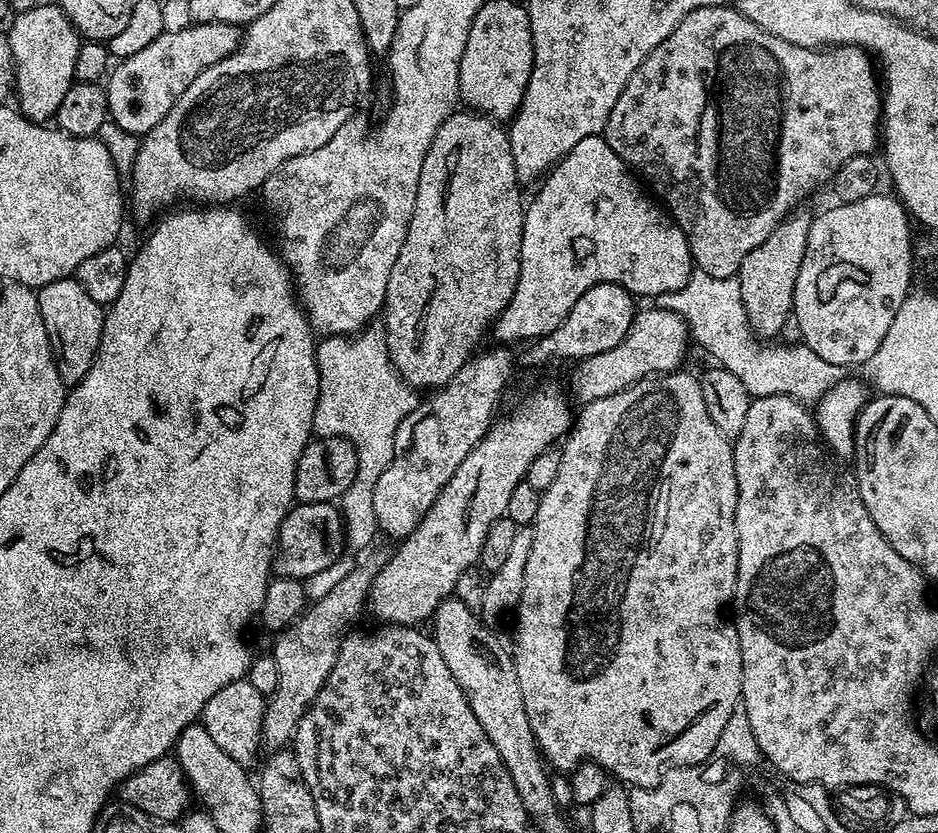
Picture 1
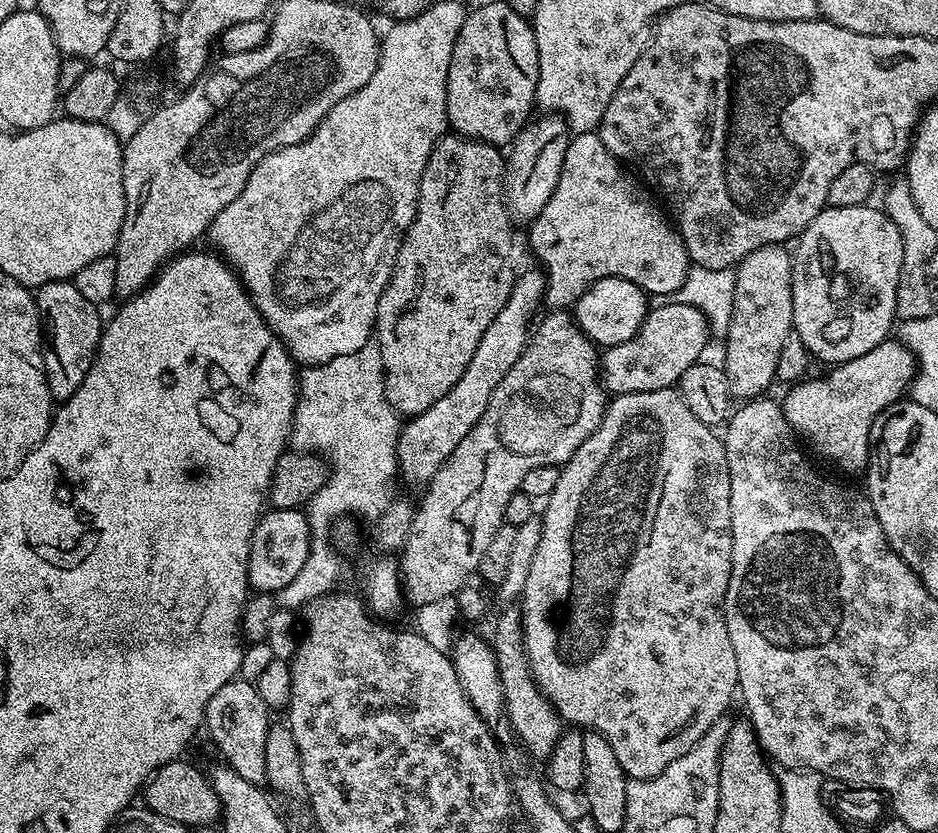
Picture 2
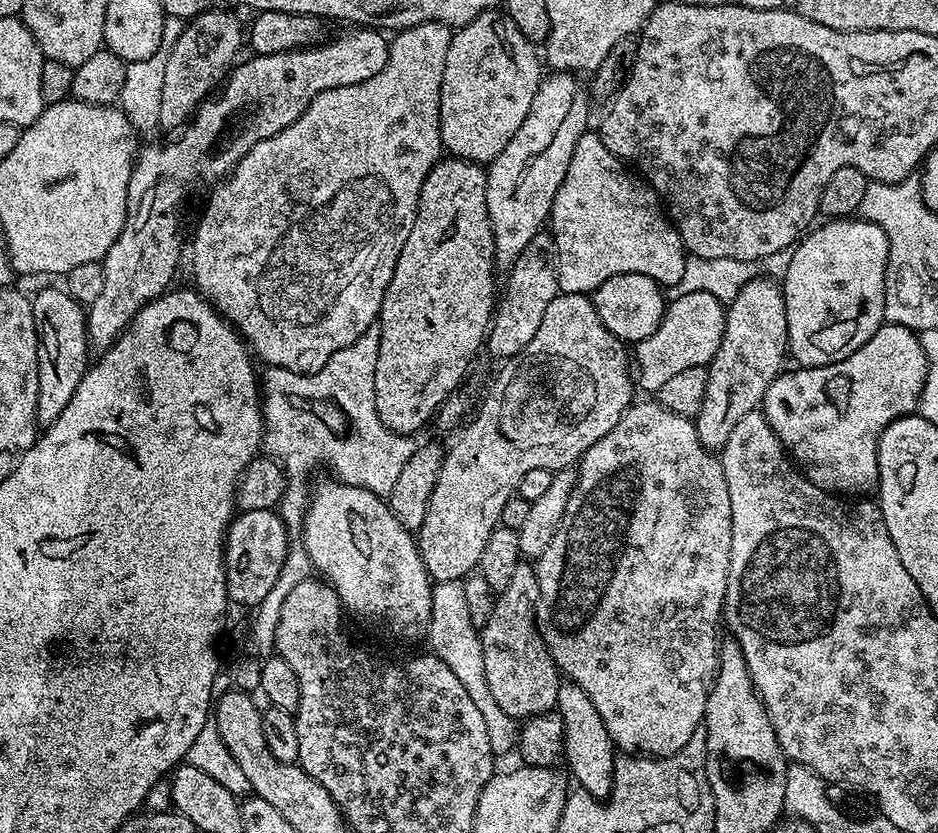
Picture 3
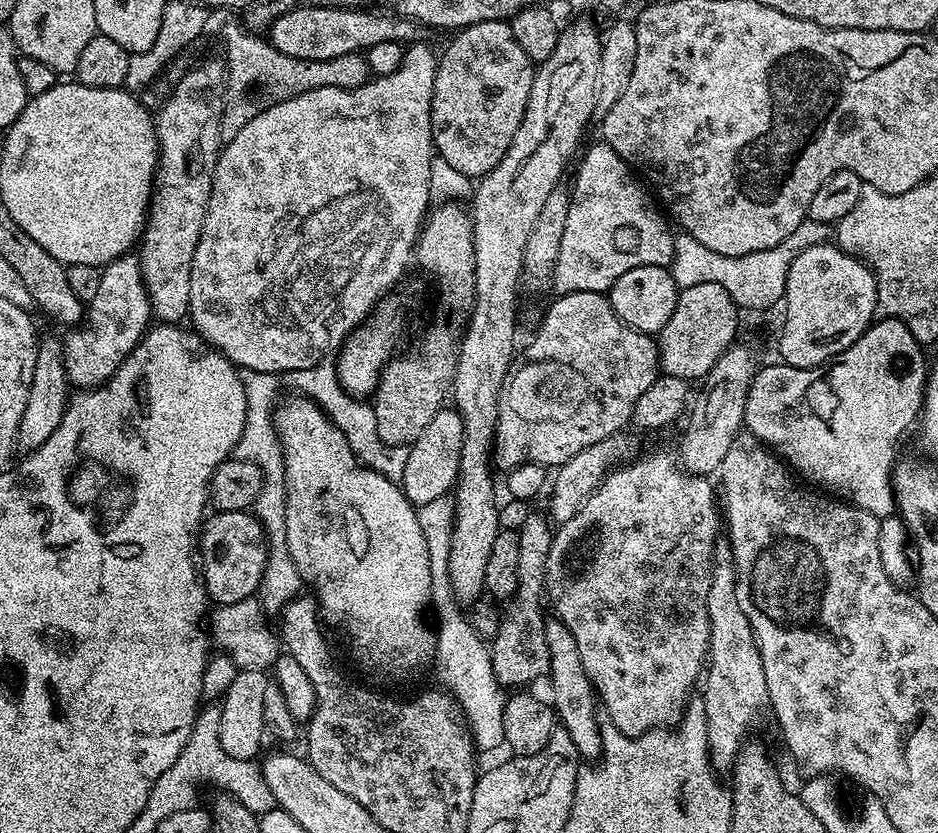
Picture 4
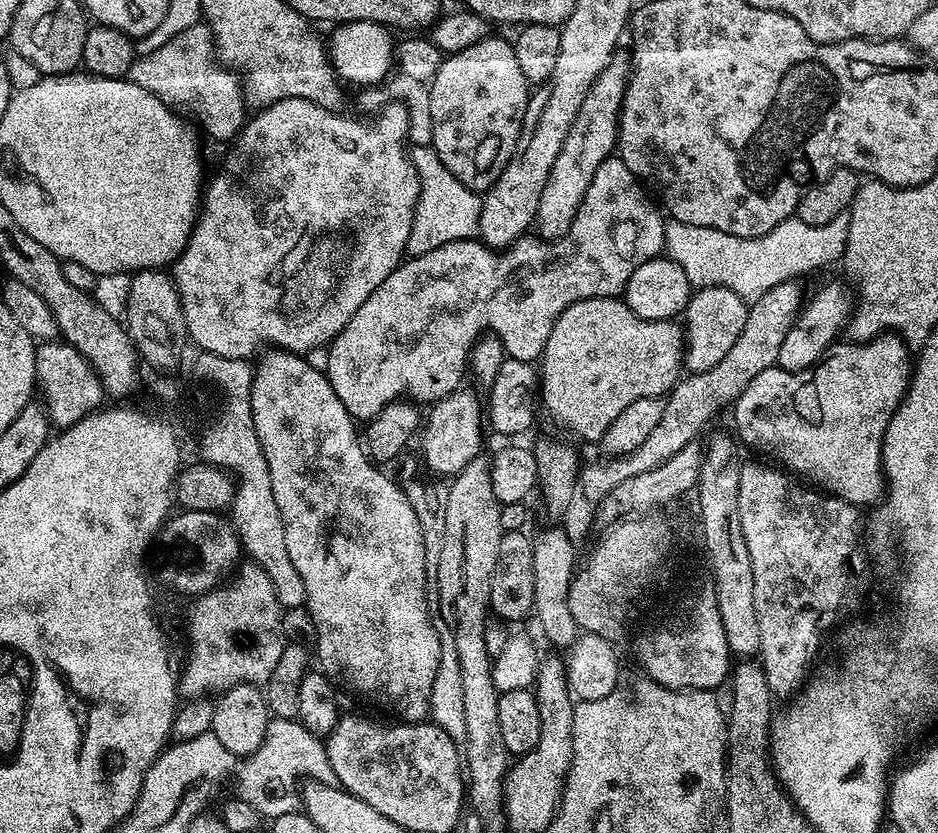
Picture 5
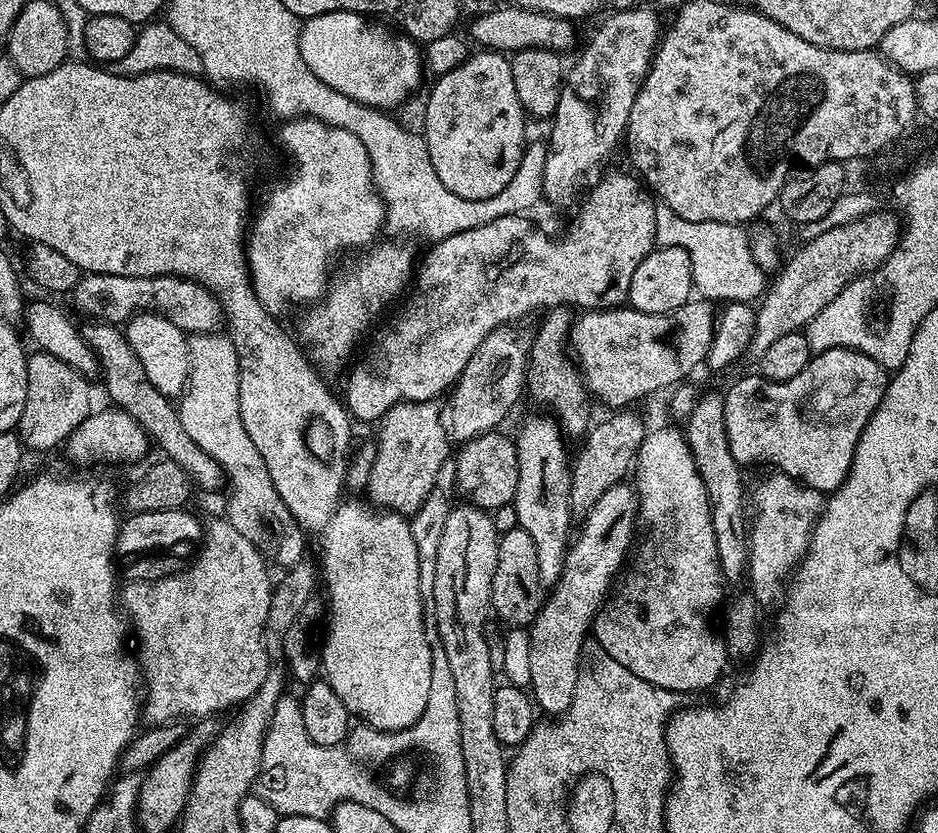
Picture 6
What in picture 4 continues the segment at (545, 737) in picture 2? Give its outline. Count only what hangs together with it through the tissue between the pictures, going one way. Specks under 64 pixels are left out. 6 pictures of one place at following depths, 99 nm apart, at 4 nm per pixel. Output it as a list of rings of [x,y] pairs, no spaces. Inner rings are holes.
[[[529,511],[518,533],[518,586],[501,611],[499,628],[490,642],[491,662],[496,680],[501,687],[520,688],[541,677],[549,670],[549,647],[546,643],[546,614],[542,612],[546,602],[546,566],[550,558],[550,546],[554,535],[553,525],[547,515],[539,516]]]

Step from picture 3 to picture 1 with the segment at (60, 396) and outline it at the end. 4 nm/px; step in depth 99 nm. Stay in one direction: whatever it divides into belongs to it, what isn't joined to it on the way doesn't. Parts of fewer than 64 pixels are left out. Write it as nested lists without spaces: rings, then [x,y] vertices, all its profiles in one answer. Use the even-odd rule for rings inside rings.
[[[75,278],[50,282],[38,289],[36,297],[38,310],[42,310],[42,318],[46,322],[46,334],[50,338],[58,374],[65,386],[77,384],[94,362],[94,354],[104,329],[105,309],[94,302],[86,290],[82,290]]]

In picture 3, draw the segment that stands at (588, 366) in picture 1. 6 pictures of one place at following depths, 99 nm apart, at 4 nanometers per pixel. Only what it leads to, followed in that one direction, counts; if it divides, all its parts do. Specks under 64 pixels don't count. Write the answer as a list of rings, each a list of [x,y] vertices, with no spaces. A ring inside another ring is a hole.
[[[695,292],[694,294],[682,294],[676,296],[675,299],[665,307],[664,317],[658,326],[658,330],[654,330],[654,334],[650,334],[650,338],[639,341],[634,348],[634,380],[637,385],[640,384],[645,388],[645,393],[659,393],[660,387],[669,378],[675,378],[677,374],[682,374],[682,370],[690,370],[691,368],[703,368],[708,365],[718,354],[718,346],[722,346],[722,334],[724,333],[724,317],[726,315],[725,301],[714,298],[714,294],[706,294],[705,292]]]

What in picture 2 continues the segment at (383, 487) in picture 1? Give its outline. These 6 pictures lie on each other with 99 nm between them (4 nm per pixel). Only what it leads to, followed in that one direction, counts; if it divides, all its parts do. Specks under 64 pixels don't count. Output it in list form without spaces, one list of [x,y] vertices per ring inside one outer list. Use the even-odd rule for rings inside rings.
[[[536,266],[526,269],[524,273],[521,271],[512,284],[506,306],[498,310],[494,322],[486,326],[486,334],[482,334],[482,342],[478,342],[478,350],[474,350],[474,358],[470,358],[470,366],[466,366],[462,378],[458,378],[452,389],[442,394],[442,398],[438,398],[430,410],[422,410],[422,414],[411,417],[401,427],[396,443],[396,467],[402,480],[404,476],[408,484],[427,486],[434,474],[438,474],[442,462],[454,454],[454,446],[458,446],[458,442],[462,442],[462,438],[474,430],[478,418],[482,418],[482,414],[486,414],[486,406],[490,406],[490,394],[494,394],[494,386],[498,386],[498,382],[510,374],[510,366],[514,366],[514,362],[518,362],[524,353],[534,324],[532,315],[536,307],[541,307],[543,299],[543,271]]]

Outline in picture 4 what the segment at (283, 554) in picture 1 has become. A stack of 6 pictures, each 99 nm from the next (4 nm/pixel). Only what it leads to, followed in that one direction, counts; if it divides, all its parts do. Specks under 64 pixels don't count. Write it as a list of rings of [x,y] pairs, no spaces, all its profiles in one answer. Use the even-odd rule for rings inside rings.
[[[213,511],[198,533],[198,572],[213,605],[253,599],[259,593],[267,557],[268,539],[260,519],[251,511]]]

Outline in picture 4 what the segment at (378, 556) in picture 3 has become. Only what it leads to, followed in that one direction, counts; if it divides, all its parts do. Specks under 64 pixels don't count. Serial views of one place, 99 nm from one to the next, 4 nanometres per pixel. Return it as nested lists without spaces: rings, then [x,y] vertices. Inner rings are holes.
[[[295,394],[288,401],[285,399],[282,403],[279,403],[276,407],[275,412],[272,414],[272,424],[276,427],[276,437],[280,439],[280,445],[282,446],[282,454],[284,455],[284,481],[286,482],[286,546],[288,547],[288,553],[290,558],[294,558],[294,566],[298,566],[298,574],[300,575],[301,581],[305,585],[308,584],[312,589],[310,589],[311,595],[314,597],[321,617],[326,621],[327,627],[329,629],[337,628],[346,639],[352,643],[352,648],[356,651],[356,656],[364,664],[373,664],[376,668],[385,668],[388,672],[393,672],[396,676],[412,676],[416,672],[416,668],[420,668],[424,664],[424,660],[431,661],[433,659],[436,650],[436,637],[434,635],[433,629],[428,628],[424,625],[424,607],[425,610],[429,607],[431,590],[430,590],[430,553],[426,550],[426,538],[422,535],[422,526],[418,526],[418,518],[416,517],[417,505],[412,504],[408,501],[404,494],[404,489],[400,487],[399,483],[394,480],[389,480],[387,476],[383,476],[380,472],[375,472],[372,468],[367,468],[365,464],[361,464],[360,459],[355,456],[352,452],[352,448],[348,445],[348,439],[344,436],[344,432],[339,428],[337,424],[332,422],[332,417],[327,416],[324,409],[316,403],[315,400],[309,400],[307,396],[303,394]]]

